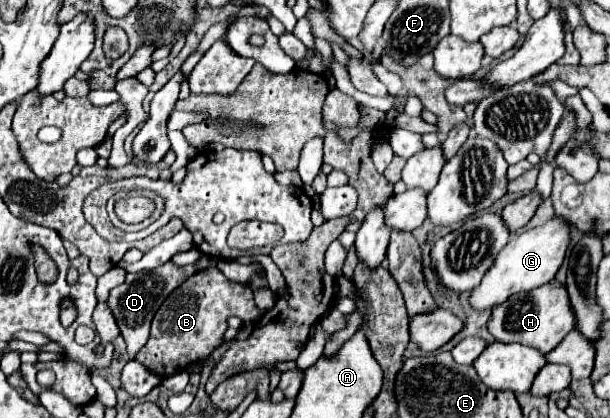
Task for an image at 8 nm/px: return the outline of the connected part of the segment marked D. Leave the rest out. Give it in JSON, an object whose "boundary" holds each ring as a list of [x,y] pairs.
{"boundary":[[[202,255],[196,263],[192,265],[186,265],[186,267],[178,267],[174,263],[164,263],[152,271],[140,271],[140,273],[128,273],[126,275],[126,281],[122,285],[118,285],[116,289],[112,289],[110,297],[108,297],[108,305],[118,321],[118,327],[120,327],[120,335],[124,337],[126,341],[126,351],[128,351],[128,357],[134,359],[136,353],[144,347],[144,343],[148,341],[148,333],[150,333],[150,321],[154,317],[154,313],[158,311],[158,307],[162,305],[162,301],[178,287],[182,285],[190,275],[198,273],[200,269],[206,269],[210,267],[212,259],[208,255]]]}

